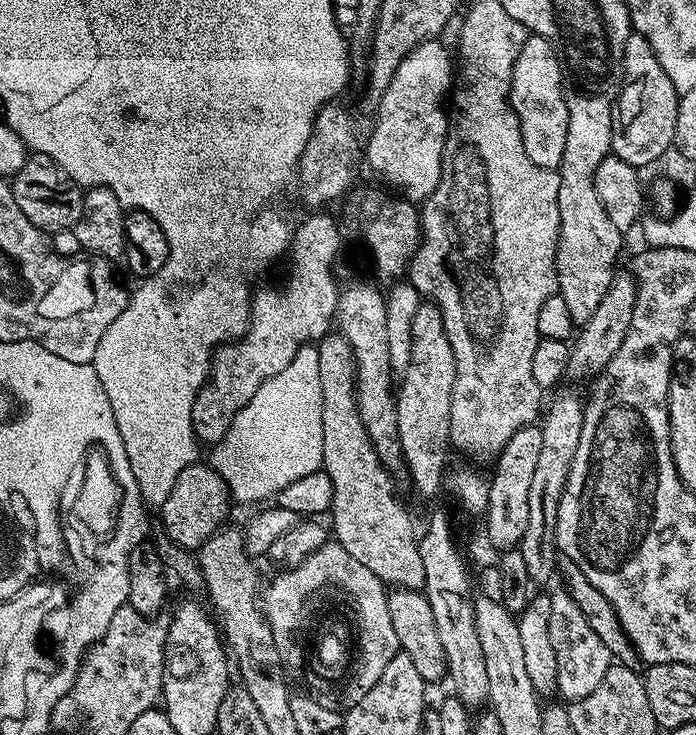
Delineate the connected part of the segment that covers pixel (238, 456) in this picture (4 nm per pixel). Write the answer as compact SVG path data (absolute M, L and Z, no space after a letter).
M305 346L296 351L286 370L262 382L258 394L238 410L226 438L211 449L210 466L224 479L235 503L259 505L271 501L290 482L321 471L323 429L318 350Z

